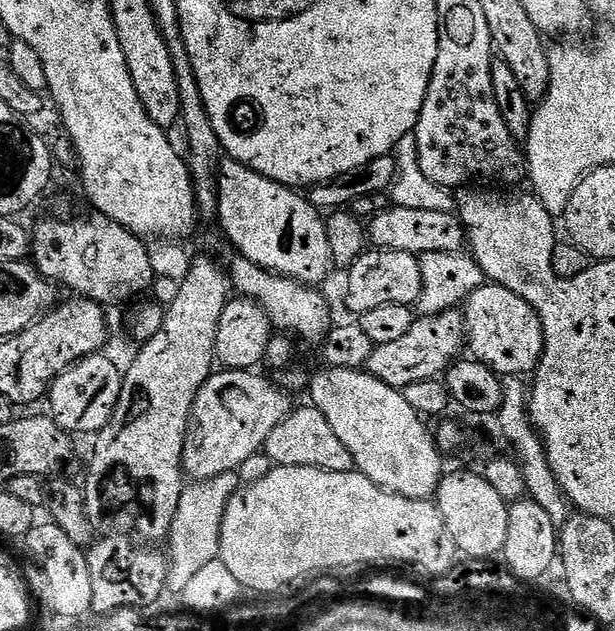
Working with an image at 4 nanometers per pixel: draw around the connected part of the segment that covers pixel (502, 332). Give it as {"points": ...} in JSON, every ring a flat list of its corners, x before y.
{"points":[[488,285,477,289,467,298,465,304,465,339,474,358,484,362,500,377,527,377,539,366,543,357,543,326,539,315,531,305,517,293,498,285]]}

